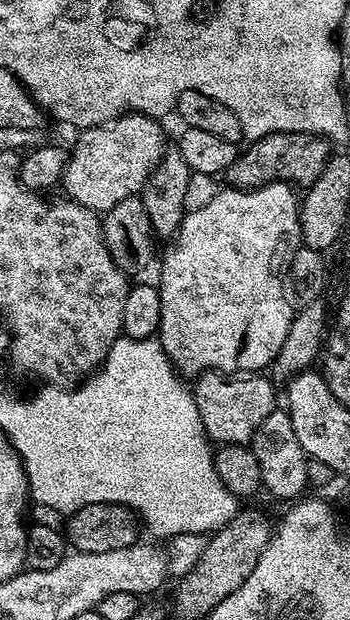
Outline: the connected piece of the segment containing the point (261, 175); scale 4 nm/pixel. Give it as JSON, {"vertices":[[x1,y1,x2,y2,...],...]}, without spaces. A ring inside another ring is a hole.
{"vertices":[[279,132,252,139,249,146,238,153,237,159,226,168,223,182,234,190,254,190,272,182,296,184,300,178,316,180,325,170,331,157,330,139,319,134]]}

